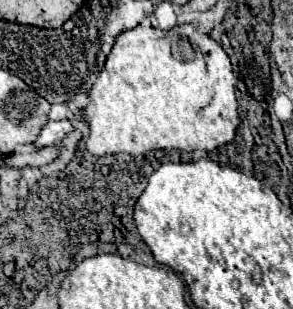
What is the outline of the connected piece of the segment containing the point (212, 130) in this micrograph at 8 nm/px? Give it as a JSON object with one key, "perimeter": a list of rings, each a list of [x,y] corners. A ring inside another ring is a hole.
{"perimeter":[[[184,24],[184,26],[174,26],[172,30],[160,30],[160,28],[154,28],[154,26],[136,26],[128,32],[122,32],[118,38],[116,38],[116,44],[112,48],[112,52],[108,54],[106,58],[106,64],[102,68],[102,72],[98,74],[96,78],[96,84],[92,86],[90,90],[90,104],[82,110],[84,114],[84,120],[88,124],[88,138],[86,138],[86,150],[92,154],[92,156],[108,156],[108,154],[118,154],[118,152],[126,152],[126,154],[132,154],[132,156],[138,156],[138,154],[146,154],[150,150],[167,150],[167,151],[184,151],[192,152],[195,150],[214,150],[214,148],[220,148],[224,146],[226,142],[230,142],[236,134],[236,128],[240,124],[240,116],[238,116],[238,102],[236,102],[236,76],[232,72],[232,64],[230,64],[230,58],[228,54],[224,52],[224,48],[212,40],[210,36],[206,34],[200,34],[192,24]]]}

